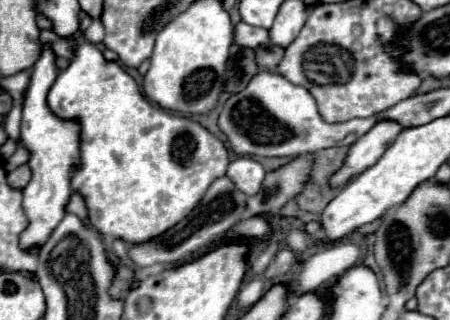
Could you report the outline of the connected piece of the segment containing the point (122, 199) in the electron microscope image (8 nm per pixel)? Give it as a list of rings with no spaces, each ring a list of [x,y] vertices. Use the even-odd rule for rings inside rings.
[[[84,37],[78,41],[78,47],[76,47],[74,57],[70,59],[68,67],[66,67],[64,71],[60,71],[58,77],[54,79],[54,83],[52,83],[50,91],[48,91],[46,101],[48,101],[50,111],[52,111],[56,117],[60,117],[60,119],[64,119],[64,121],[74,121],[74,119],[76,119],[76,121],[80,123],[80,167],[76,167],[76,169],[72,171],[70,183],[72,183],[72,189],[78,191],[78,193],[84,197],[92,227],[94,227],[100,235],[108,237],[108,239],[120,237],[120,239],[124,239],[126,243],[142,243],[142,241],[148,241],[148,239],[152,239],[152,237],[156,237],[156,235],[162,235],[166,229],[170,229],[172,225],[176,225],[180,219],[184,219],[184,217],[196,207],[196,203],[204,197],[204,193],[206,193],[206,189],[210,187],[210,183],[212,183],[214,179],[218,179],[220,175],[224,175],[224,173],[226,173],[226,167],[228,167],[228,163],[230,163],[228,151],[226,151],[224,143],[222,143],[216,135],[212,135],[212,133],[210,133],[208,129],[204,129],[200,123],[196,123],[196,121],[192,121],[192,119],[188,119],[188,117],[180,117],[180,115],[168,113],[168,111],[160,109],[158,105],[154,105],[152,101],[148,101],[148,99],[140,93],[136,81],[134,81],[116,61],[104,59],[102,51],[100,51],[94,43],[86,41]]]

